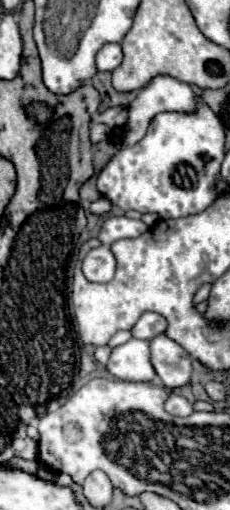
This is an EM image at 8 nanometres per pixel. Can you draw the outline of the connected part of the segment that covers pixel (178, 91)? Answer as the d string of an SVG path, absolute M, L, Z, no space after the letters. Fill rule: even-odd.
M159 74L147 86L143 86L137 92L137 96L133 98L133 102L127 106L127 122L125 122L125 126L113 130L113 136L117 138L117 146L121 148L121 146L137 144L147 132L149 120L153 120L153 116L157 112L173 112L173 110L175 112L193 112L193 108L195 108L195 94L193 94L191 86L185 84L185 82L179 82L173 76Z

